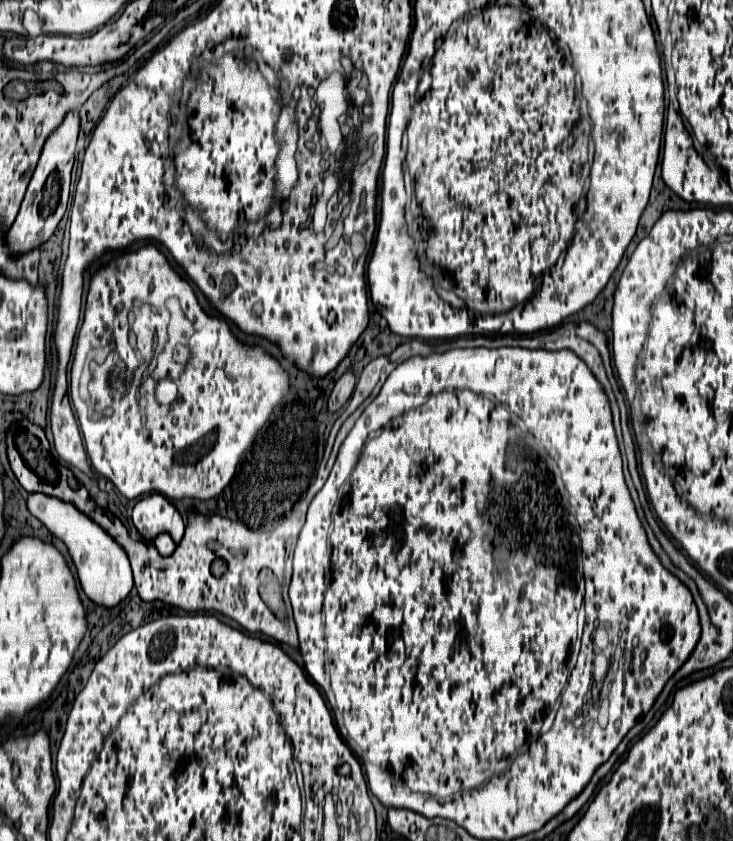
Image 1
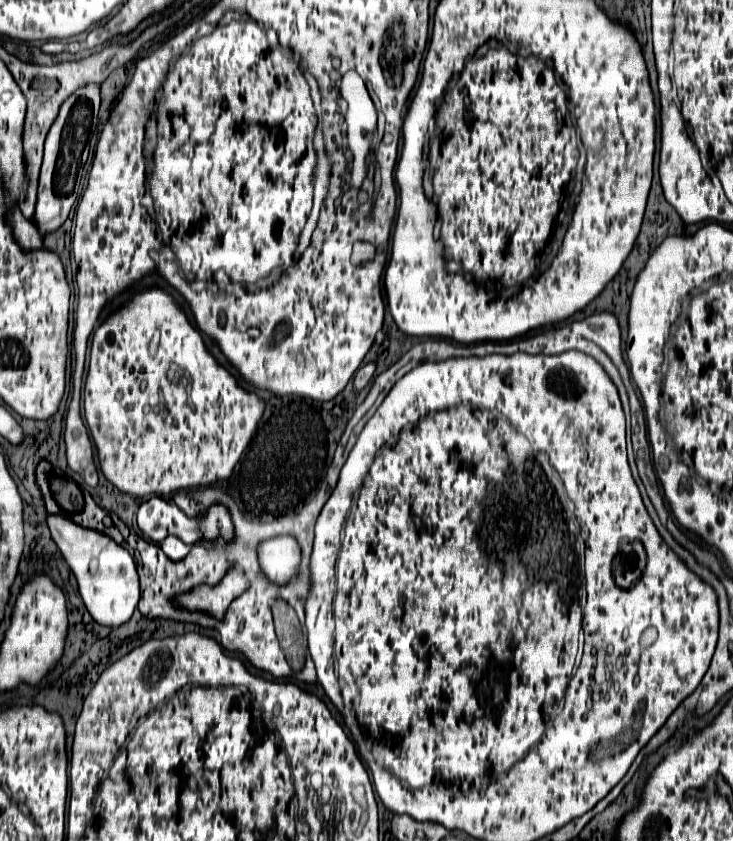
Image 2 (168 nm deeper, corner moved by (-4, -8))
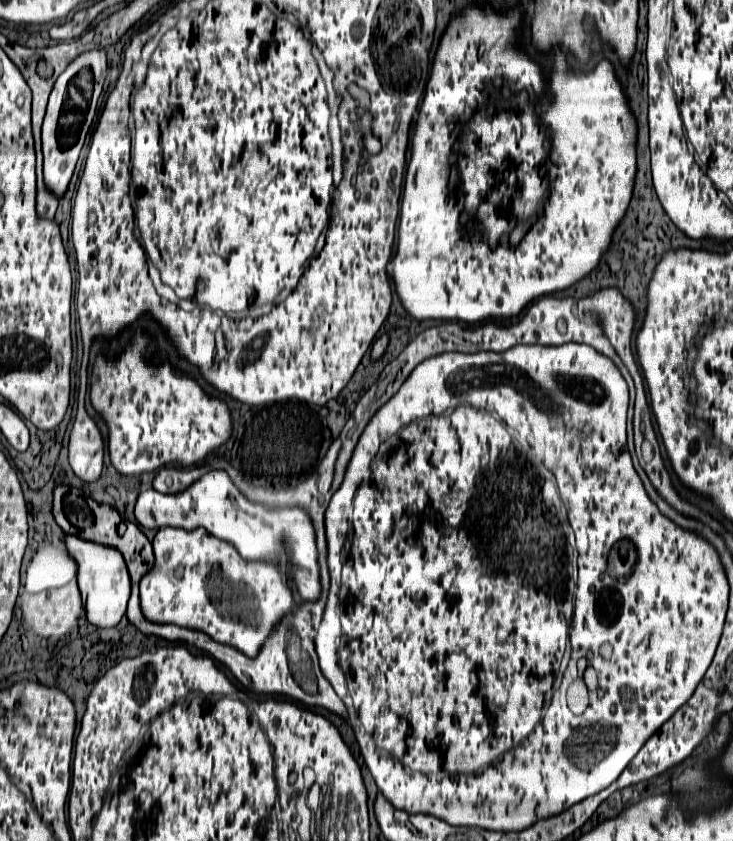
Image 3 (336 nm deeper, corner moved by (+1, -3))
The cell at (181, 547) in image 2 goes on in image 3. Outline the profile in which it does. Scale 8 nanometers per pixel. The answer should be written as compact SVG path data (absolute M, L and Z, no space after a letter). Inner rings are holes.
M159 529L153 539L153 555L155 565L141 579L139 597L143 617L151 623L173 623L187 629L197 629L209 635L213 641L231 645L239 649L247 657L257 657L259 649L265 643L265 637L271 635L273 627L281 623L281 619L293 613L293 589L287 585L281 567L277 563L265 561L245 561L233 545L211 537L205 529Z

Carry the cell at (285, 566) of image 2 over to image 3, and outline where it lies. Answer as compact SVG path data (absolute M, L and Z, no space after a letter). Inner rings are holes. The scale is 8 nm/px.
M209 471L201 477L201 481L189 485L183 493L163 495L157 491L143 491L135 505L135 517L139 525L147 529L181 527L191 531L197 527L205 527L211 535L233 543L239 555L243 555L243 559L247 561L283 561L287 559L285 551L291 549L289 563L293 565L297 591L305 601L317 601L321 595L315 529L311 517L307 517L307 511L299 507L267 507L247 501L247 497L239 493L227 471Z

